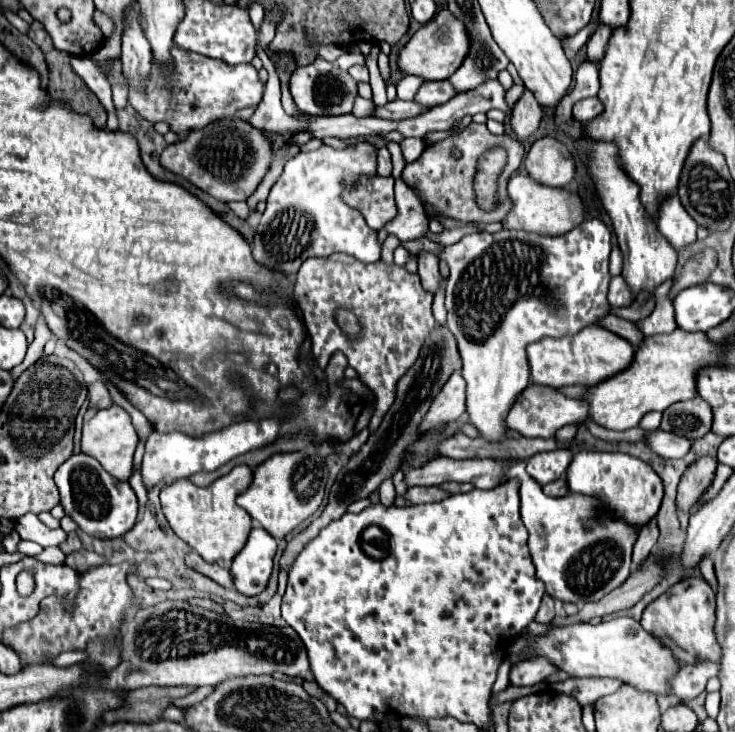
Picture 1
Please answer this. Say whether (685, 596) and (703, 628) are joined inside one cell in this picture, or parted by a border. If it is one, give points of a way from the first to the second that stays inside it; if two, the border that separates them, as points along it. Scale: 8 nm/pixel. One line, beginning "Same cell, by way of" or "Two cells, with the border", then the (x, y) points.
Same cell, by way of (699, 624)

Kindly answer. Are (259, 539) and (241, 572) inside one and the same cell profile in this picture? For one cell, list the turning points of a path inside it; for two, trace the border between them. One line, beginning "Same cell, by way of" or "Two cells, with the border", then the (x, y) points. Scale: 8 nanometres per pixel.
Same cell, by way of (242, 563)

